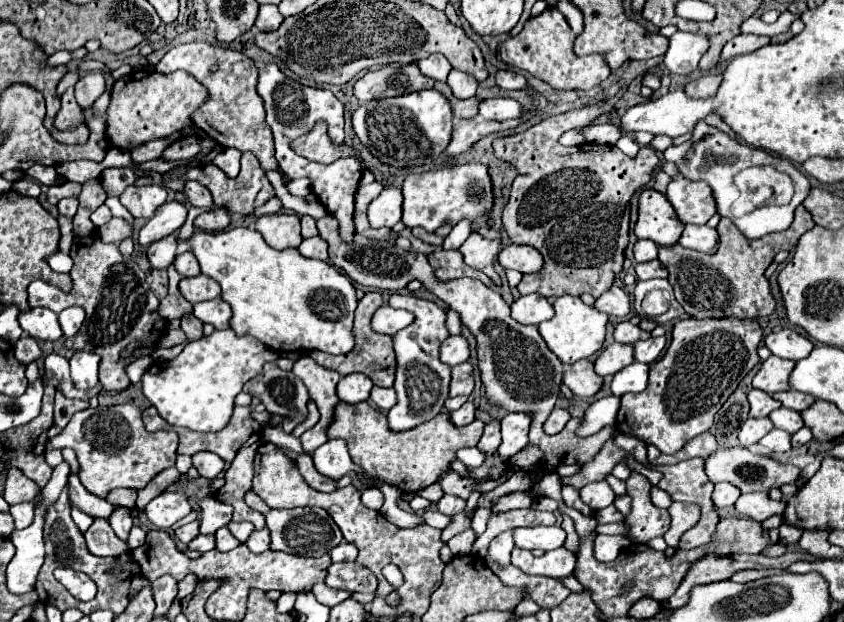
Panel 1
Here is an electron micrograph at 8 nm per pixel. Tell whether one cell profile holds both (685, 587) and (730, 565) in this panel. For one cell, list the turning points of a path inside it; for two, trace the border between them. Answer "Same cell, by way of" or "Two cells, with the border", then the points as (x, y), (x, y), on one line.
Same cell, by way of (706, 564)

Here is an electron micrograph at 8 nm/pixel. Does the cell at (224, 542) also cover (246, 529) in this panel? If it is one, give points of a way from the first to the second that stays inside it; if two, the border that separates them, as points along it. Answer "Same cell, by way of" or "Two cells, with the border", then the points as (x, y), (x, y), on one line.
Two cells, with the border (227, 526), (229, 528), (229, 531), (231, 531), (231, 533), (233, 534), (233, 537), (235, 537), (235, 539), (238, 539), (240, 543)

